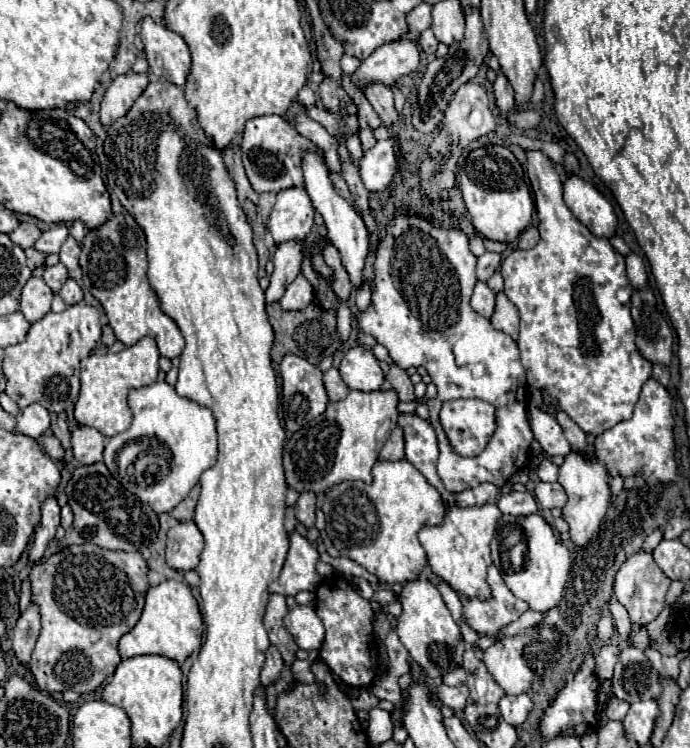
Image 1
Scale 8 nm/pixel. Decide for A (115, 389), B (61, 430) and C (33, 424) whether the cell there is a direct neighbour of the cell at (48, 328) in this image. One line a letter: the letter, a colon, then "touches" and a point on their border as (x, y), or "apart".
A: touches (79, 373)
B: touches (56, 413)
C: touches (38, 403)

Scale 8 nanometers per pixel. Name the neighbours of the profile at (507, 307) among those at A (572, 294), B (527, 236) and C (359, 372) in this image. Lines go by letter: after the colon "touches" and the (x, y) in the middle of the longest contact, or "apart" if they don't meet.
A: touches (518, 312)
B: apart
C: apart

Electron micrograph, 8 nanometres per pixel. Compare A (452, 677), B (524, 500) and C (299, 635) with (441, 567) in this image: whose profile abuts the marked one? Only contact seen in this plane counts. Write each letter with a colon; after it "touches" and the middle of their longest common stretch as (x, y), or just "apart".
A: apart
B: touches (498, 508)
C: apart

